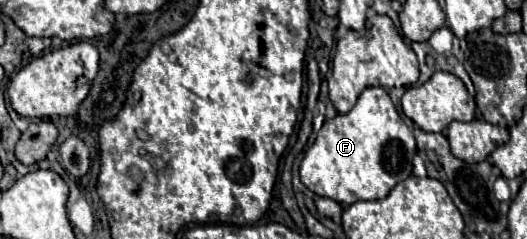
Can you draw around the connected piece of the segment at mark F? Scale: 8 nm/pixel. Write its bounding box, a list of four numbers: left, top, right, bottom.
[300,86,414,206]

